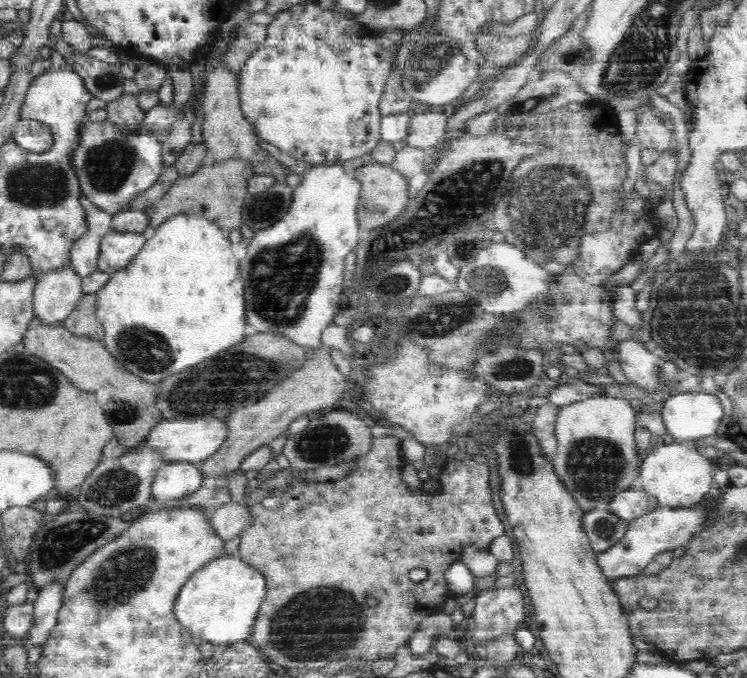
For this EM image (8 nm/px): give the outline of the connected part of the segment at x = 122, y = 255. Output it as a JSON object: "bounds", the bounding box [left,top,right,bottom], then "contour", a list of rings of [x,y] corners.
{"bounds":[98,229,148,273],"contour":[[[109,229],[100,241],[98,268],[102,272],[112,273],[123,269],[139,253],[148,239],[148,234],[125,232]]]}

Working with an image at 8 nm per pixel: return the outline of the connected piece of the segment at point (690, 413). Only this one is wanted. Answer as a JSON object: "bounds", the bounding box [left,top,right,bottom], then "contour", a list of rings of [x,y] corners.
{"bounds":[662,392,724,442],"contour":[[[684,392],[662,402],[662,421],[674,442],[698,440],[717,434],[724,416],[715,394]]]}

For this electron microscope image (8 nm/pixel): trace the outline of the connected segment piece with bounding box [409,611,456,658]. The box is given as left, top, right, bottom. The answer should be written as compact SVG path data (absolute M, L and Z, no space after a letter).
M440 612L428 614L411 636L409 647L412 656L418 658L432 648L437 636L450 636L456 631L452 615Z

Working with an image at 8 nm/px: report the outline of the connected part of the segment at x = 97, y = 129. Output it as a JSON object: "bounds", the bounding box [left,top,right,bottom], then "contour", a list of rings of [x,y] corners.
{"bounds":[71,120,163,215],"contour":[[[107,120],[91,122],[80,133],[80,146],[71,154],[80,188],[92,204],[111,215],[129,210],[130,204],[140,193],[151,188],[162,174],[163,140],[148,133],[144,126],[139,133],[124,133],[120,127]]]}

